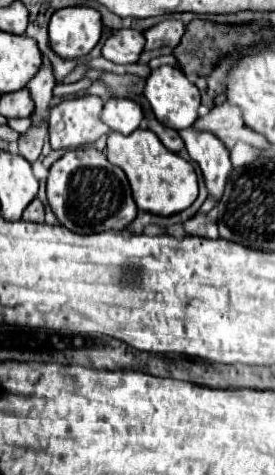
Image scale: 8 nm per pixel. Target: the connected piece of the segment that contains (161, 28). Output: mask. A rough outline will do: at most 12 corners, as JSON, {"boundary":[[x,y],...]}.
{"boundary":[[175,19],[161,21],[143,35],[145,51],[177,47],[185,25]]}

